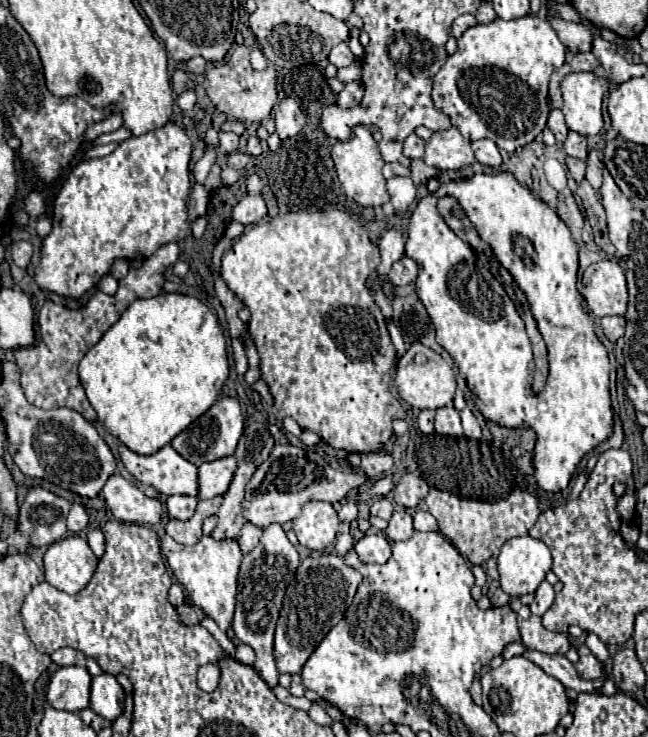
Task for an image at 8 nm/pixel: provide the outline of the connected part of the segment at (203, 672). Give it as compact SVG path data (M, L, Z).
M204 665L198 671L198 687L204 691L212 691L218 685L218 677L220 677L220 669L218 665Z

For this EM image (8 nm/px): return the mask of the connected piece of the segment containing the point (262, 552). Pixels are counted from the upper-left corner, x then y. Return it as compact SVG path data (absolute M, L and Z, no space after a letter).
M272 523L264 529L264 535L260 539L260 545L256 545L248 555L244 555L240 565L240 577L238 577L238 597L236 597L236 615L234 615L234 635L242 643L250 645L256 651L256 663L254 669L262 675L262 679L270 685L278 685L278 671L274 665L272 645L274 645L274 627L278 621L278 611L282 607L284 589L288 585L288 579L294 577L296 569L300 565L300 557L296 547L288 541L286 531L280 523Z

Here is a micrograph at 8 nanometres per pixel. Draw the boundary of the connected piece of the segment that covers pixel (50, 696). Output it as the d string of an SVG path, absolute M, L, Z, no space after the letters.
M60 667L48 683L46 699L54 709L82 711L90 703L90 673L82 667Z

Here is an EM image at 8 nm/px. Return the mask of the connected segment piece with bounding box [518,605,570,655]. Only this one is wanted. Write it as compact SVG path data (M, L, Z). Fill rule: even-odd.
M522 605L522 609L518 611L518 629L522 635L522 643L528 649L536 649L550 655L554 653L564 655L570 649L570 639L562 633L544 629L544 625L540 623L540 617L532 615L526 605Z

